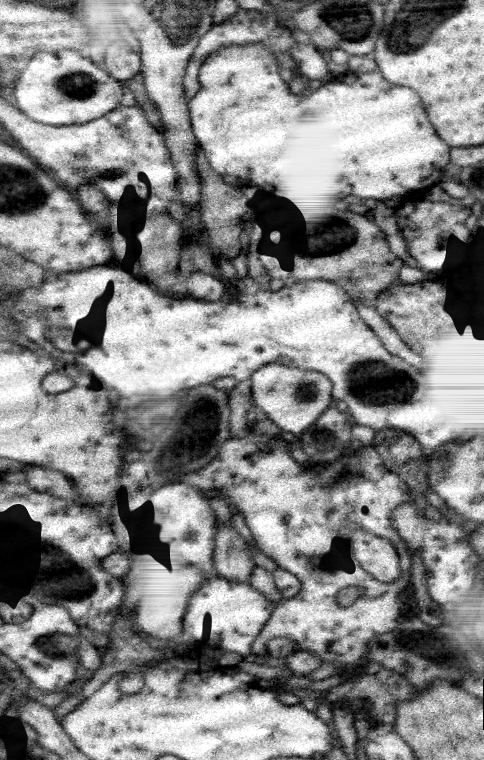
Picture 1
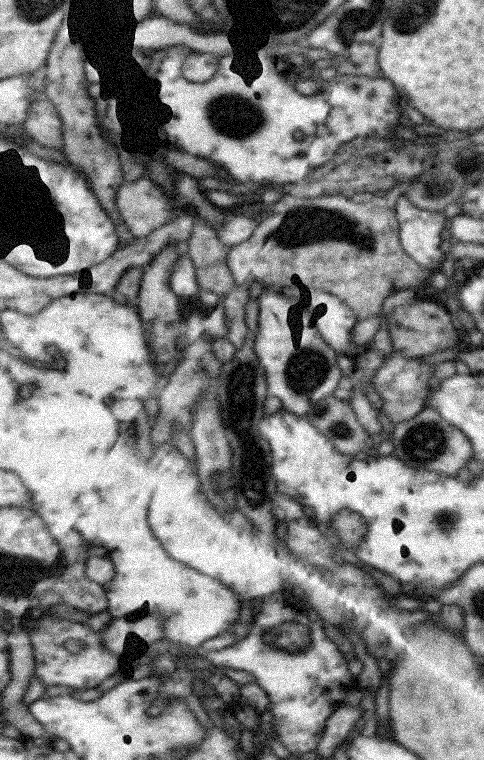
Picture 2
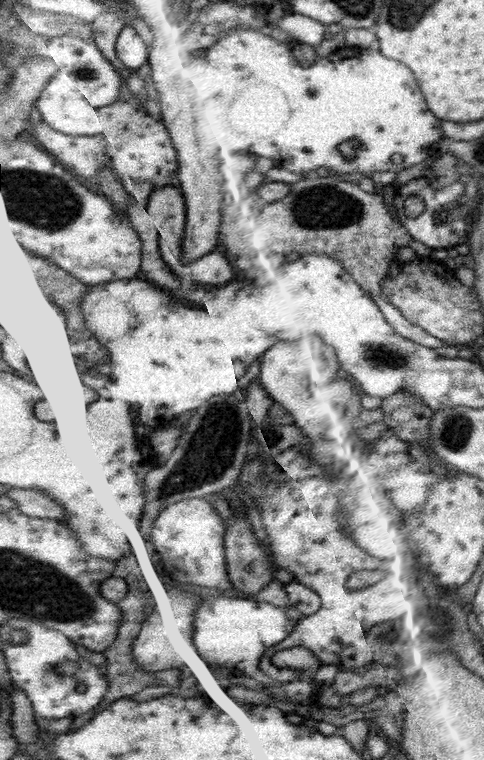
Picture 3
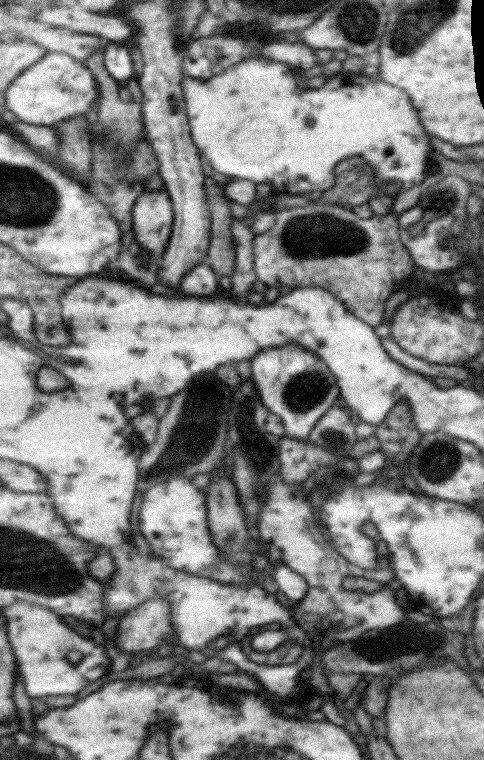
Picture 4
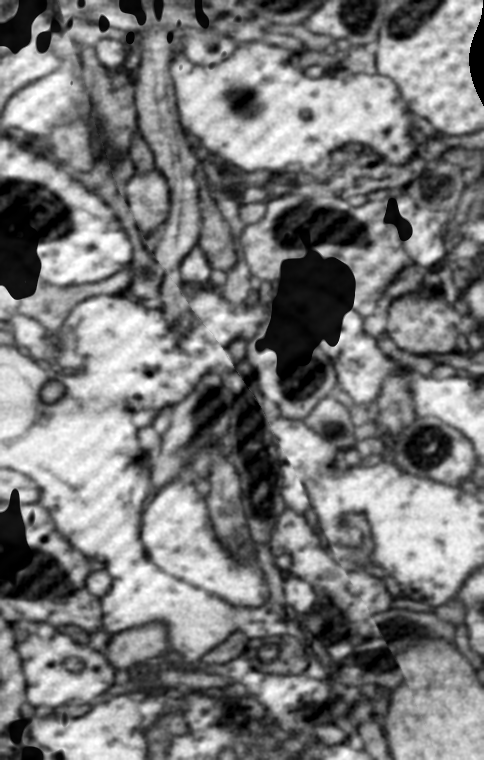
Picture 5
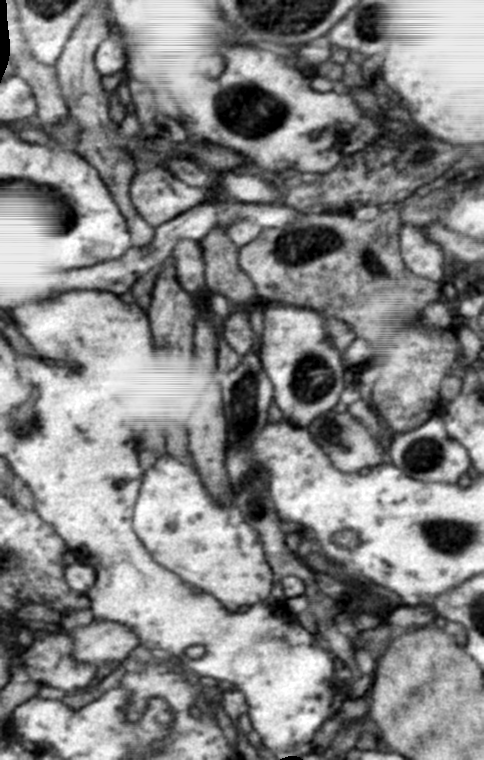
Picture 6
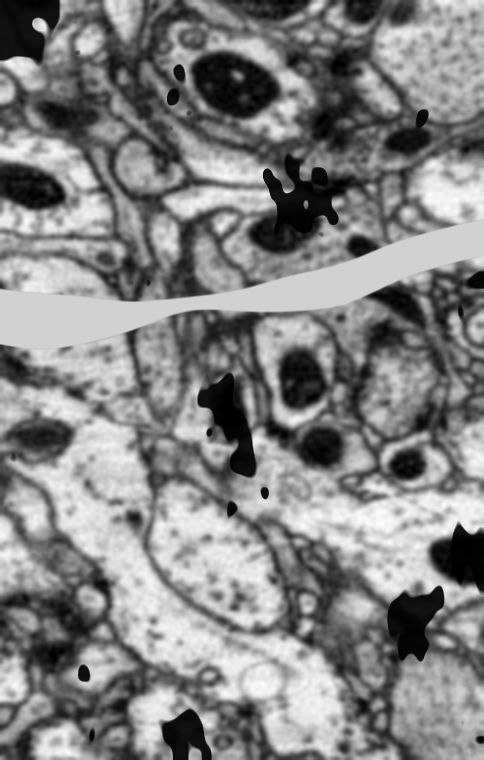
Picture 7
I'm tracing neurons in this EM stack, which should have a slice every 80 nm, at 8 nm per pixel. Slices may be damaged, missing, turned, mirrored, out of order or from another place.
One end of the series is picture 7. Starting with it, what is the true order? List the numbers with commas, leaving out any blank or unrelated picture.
7, 6, 2, 5, 4, 3, 1

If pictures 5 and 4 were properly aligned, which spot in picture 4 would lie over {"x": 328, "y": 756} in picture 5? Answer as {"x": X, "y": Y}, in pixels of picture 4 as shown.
{"x": 323, "y": 745}

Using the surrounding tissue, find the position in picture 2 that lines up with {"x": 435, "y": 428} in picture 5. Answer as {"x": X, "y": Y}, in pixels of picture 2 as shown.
{"x": 437, "y": 425}

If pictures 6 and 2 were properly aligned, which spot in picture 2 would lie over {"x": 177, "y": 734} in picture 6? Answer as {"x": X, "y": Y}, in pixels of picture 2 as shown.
{"x": 191, "y": 730}

